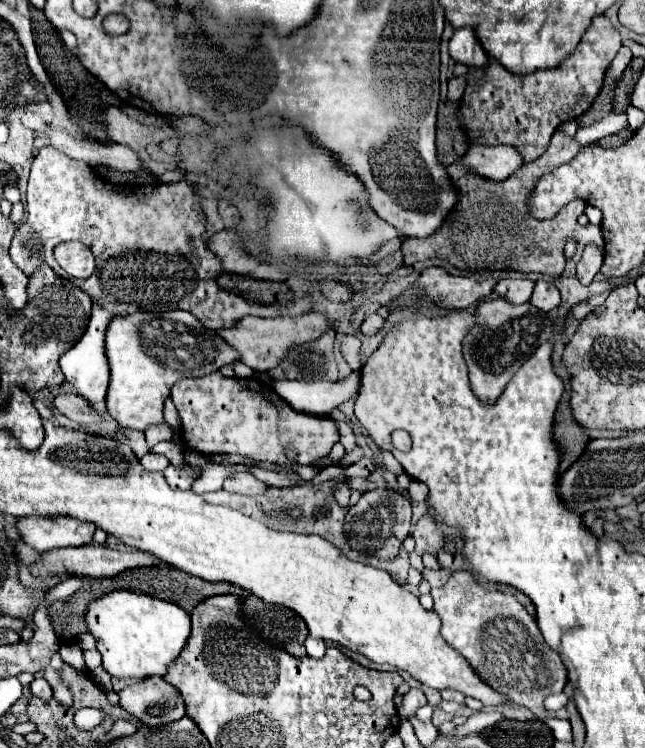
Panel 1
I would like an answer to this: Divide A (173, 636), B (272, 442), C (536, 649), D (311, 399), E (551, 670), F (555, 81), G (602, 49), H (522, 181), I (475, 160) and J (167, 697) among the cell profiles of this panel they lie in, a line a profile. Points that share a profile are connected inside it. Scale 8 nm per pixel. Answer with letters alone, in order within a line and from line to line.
A
B
C E
D
F G
H
I
J

